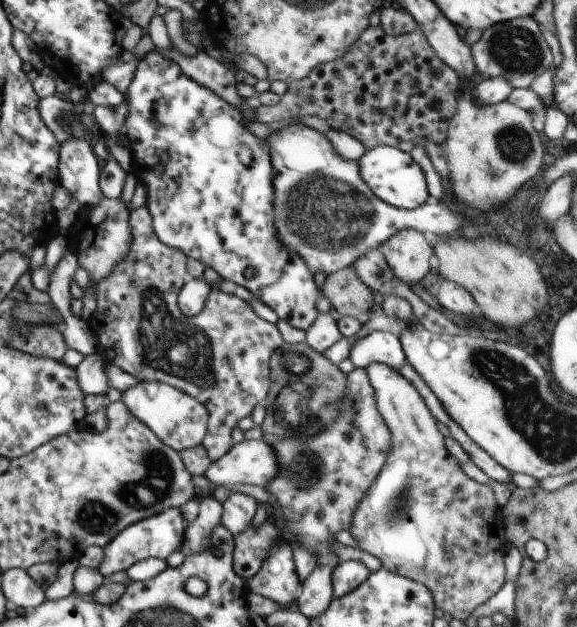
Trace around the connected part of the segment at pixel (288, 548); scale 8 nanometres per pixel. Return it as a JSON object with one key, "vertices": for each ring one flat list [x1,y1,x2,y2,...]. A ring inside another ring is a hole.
{"vertices":[[287,541,275,545,267,553,259,573,246,581,248,591,283,607,297,601,301,586,295,569,292,544]]}

